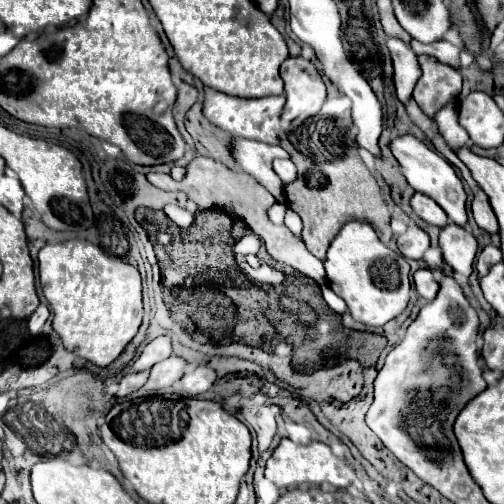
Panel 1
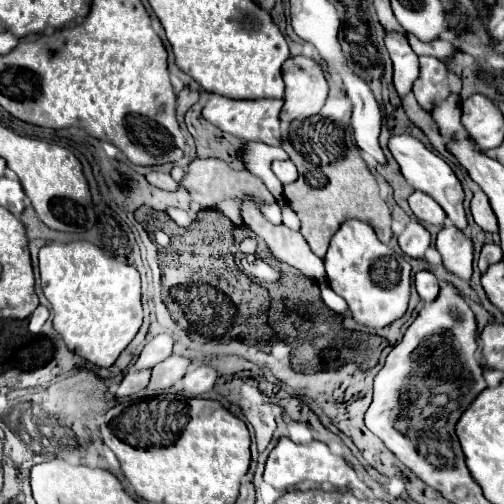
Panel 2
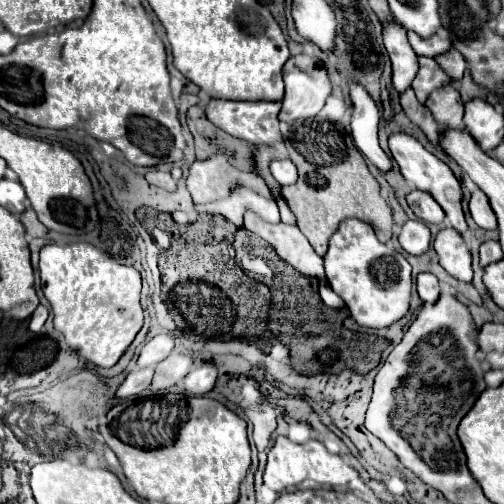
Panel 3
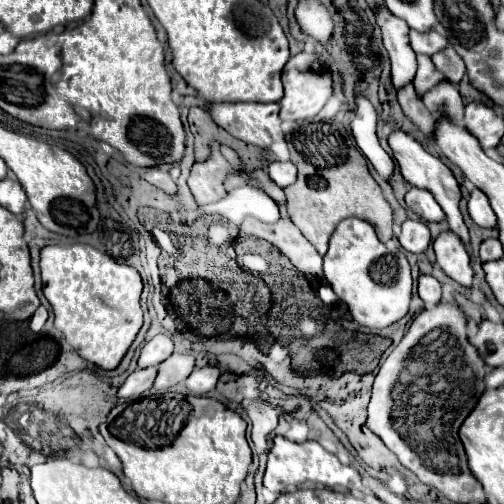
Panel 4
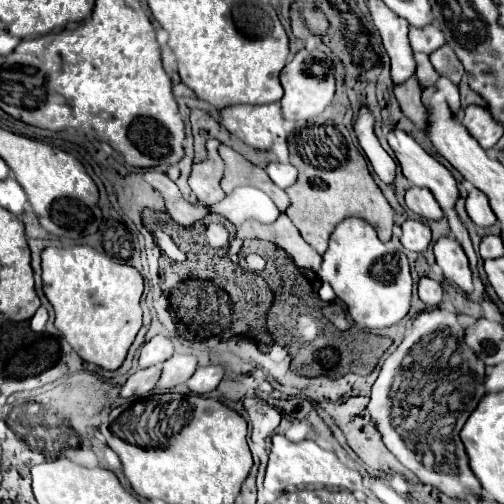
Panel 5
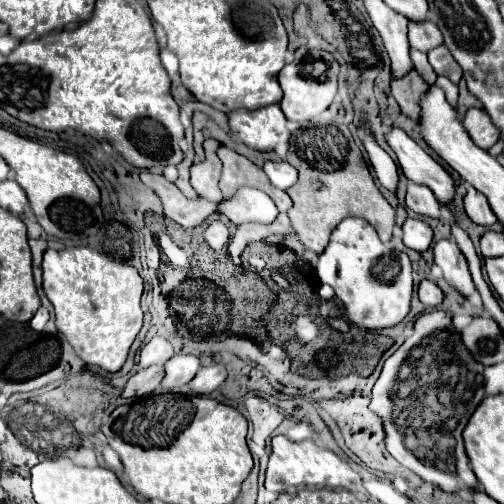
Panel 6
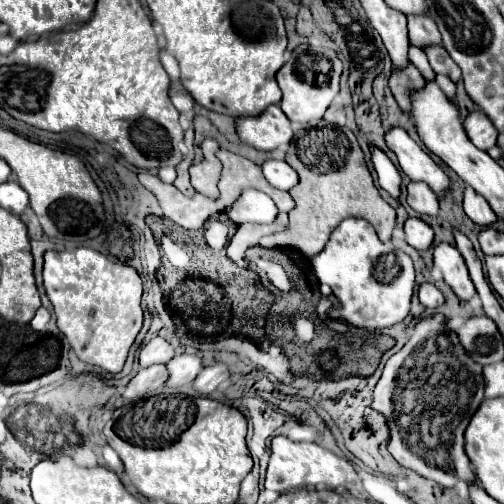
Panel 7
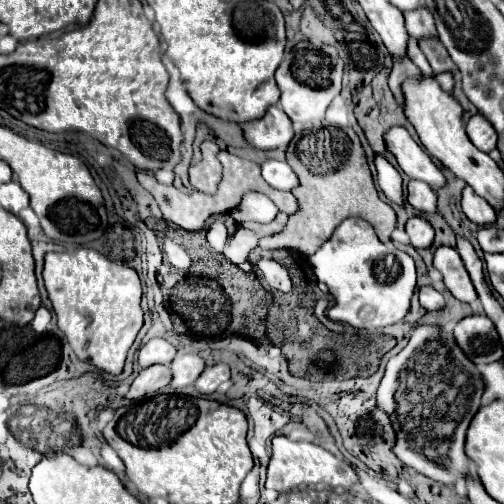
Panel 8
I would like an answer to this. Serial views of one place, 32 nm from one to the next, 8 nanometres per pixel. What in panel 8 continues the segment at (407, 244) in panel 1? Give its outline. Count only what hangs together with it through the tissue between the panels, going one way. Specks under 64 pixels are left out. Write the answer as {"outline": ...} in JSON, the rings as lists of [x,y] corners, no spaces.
{"outline":[[[412,216],[406,222],[406,232],[414,244],[414,248],[430,248],[434,240],[434,228],[432,224],[422,216]]]}

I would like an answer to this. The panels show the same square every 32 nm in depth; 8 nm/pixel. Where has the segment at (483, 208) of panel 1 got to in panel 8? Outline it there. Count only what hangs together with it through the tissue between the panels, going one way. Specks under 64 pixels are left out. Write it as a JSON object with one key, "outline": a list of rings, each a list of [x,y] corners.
{"outline":[[[466,186],[462,192],[462,210],[472,222],[480,226],[496,222],[496,210],[482,196],[478,196],[470,186]]]}

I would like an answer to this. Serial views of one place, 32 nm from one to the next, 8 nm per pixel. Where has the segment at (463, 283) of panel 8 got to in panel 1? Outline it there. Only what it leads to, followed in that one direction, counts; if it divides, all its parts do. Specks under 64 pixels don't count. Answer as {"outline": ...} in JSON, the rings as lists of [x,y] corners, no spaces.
{"outline":[[[448,224],[440,230],[438,246],[442,258],[452,272],[468,278],[472,274],[472,262],[476,256],[476,238],[456,224]]]}

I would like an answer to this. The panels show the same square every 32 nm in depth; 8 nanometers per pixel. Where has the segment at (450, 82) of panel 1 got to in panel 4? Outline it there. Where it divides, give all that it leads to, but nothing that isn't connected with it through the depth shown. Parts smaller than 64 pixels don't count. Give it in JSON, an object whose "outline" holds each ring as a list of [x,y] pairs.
{"outline":[[[418,54],[418,72],[416,72],[416,78],[414,78],[416,92],[422,96],[426,90],[430,90],[432,86],[436,86],[442,78],[444,76],[434,68],[430,56]]]}

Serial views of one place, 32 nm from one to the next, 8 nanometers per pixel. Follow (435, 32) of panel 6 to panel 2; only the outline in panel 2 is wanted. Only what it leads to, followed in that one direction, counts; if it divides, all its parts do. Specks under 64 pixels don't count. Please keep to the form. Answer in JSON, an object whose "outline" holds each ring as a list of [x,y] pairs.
{"outline":[[[408,36],[408,42],[418,56],[434,56],[434,58],[446,60],[446,58],[454,56],[454,52],[456,52],[456,46],[452,42],[440,40],[440,38],[430,40],[430,42],[422,42],[422,40],[416,40],[416,36]]]}

